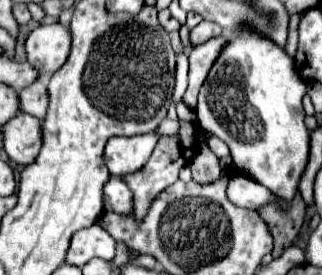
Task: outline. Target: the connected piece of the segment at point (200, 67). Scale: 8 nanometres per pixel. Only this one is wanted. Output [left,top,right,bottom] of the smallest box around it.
[184,35,230,111]

